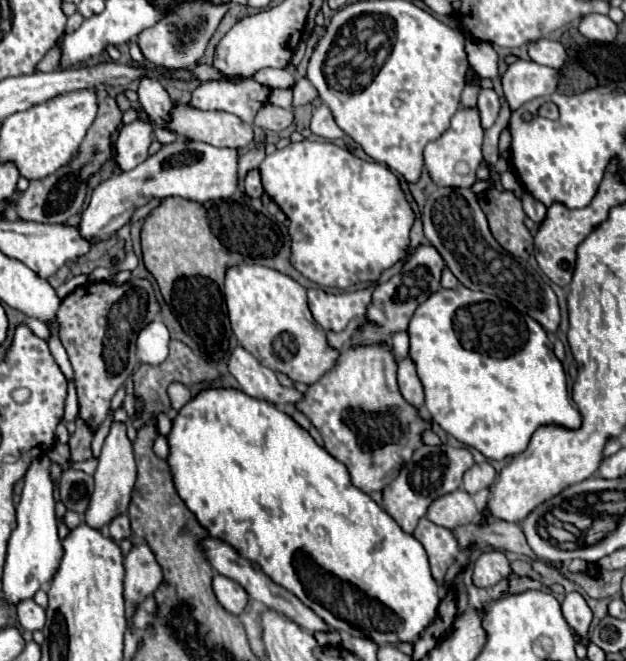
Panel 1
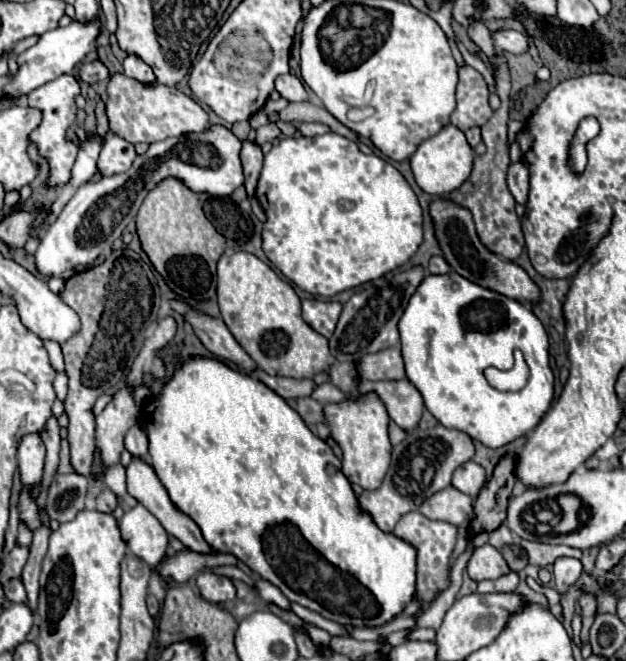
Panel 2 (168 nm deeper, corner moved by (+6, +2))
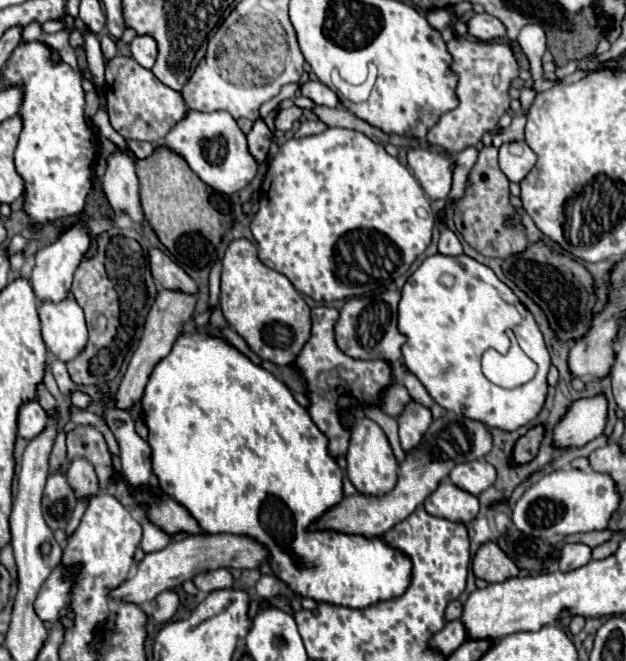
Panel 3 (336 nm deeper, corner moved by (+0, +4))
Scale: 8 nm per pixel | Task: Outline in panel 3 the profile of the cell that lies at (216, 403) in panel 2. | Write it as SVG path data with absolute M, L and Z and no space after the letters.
M181 332L171 348L171 352L153 368L149 382L145 386L143 398L143 418L149 428L149 446L151 446L151 466L153 472L159 480L159 486L165 494L175 498L179 504L183 504L193 518L199 522L199 526L209 532L209 534L245 534L261 544L267 546L269 550L269 564L279 580L283 580L295 594L301 598L313 598L315 602L327 602L327 604L337 604L337 606L347 606L347 608L367 608L371 604L377 604L381 600L397 598L401 596L411 580L411 560L401 554L399 550L393 550L387 546L379 536L377 538L365 538L365 536L349 536L349 534L339 534L339 532L309 532L309 524L315 522L327 508L333 508L343 500L343 472L339 470L335 458L327 452L327 438L319 428L313 424L309 412L297 404L289 388L277 380L271 372L261 368L259 364L253 364L245 354L241 354L235 346L225 342L223 338L201 334L201 332Z

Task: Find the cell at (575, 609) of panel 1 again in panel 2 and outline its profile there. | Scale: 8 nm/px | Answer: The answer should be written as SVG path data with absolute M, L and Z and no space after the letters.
M559 558L559 560L555 560L553 568L555 568L553 578L555 578L559 594L565 594L571 588L571 584L575 584L575 580L583 572L581 562L575 560L575 558Z

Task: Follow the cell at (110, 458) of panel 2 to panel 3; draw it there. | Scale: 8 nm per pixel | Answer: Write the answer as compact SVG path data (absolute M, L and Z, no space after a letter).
M163 288L157 292L155 304L151 306L151 312L147 314L147 320L145 320L141 342L139 342L139 346L137 346L131 362L129 362L129 368L127 368L127 372L123 376L123 382L121 382L121 386L119 386L117 394L115 394L119 408L127 408L129 410L133 406L133 402L141 400L151 370L155 368L155 364L161 358L165 358L171 352L173 342L181 334L183 324L191 318L191 314L195 310L195 304L197 304L197 294L185 294L185 292L163 290Z

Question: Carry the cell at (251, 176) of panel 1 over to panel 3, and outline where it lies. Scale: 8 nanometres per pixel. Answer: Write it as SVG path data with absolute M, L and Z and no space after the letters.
M261 118L255 120L251 132L247 134L247 142L249 142L249 150L255 156L255 160L265 162L269 146L271 146L271 130L267 128L267 124Z

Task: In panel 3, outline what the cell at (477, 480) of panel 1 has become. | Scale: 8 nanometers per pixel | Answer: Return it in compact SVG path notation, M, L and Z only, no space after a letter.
M483 458L473 462L463 462L449 472L449 480L461 490L473 496L479 496L483 490L487 490L495 482L495 468Z

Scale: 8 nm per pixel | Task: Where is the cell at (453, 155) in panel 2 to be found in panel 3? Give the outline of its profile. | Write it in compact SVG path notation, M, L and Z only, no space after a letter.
M409 148L407 164L431 200L447 198L453 180L453 162L443 152Z

